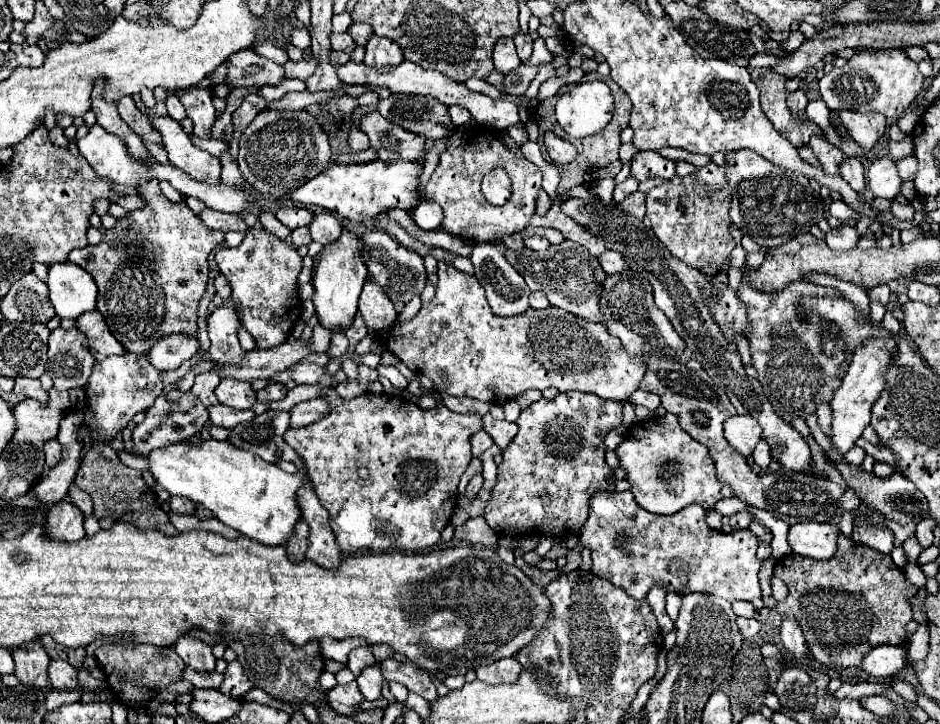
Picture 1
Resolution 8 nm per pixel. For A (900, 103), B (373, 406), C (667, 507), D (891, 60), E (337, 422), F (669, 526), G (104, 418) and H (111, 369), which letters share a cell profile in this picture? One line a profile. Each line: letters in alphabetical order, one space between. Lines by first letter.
A D
B E
C
F
G H

